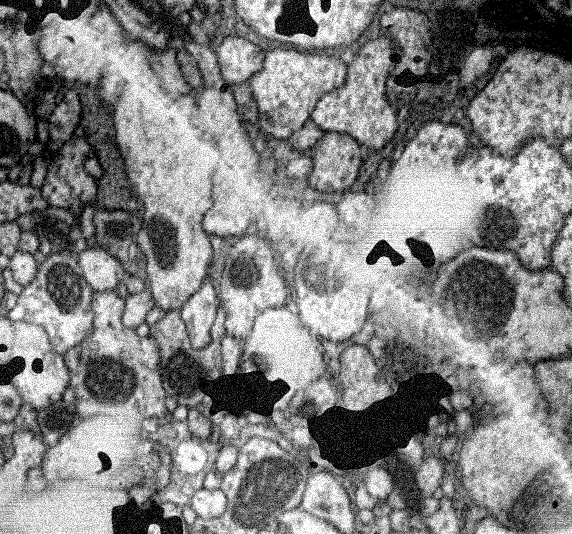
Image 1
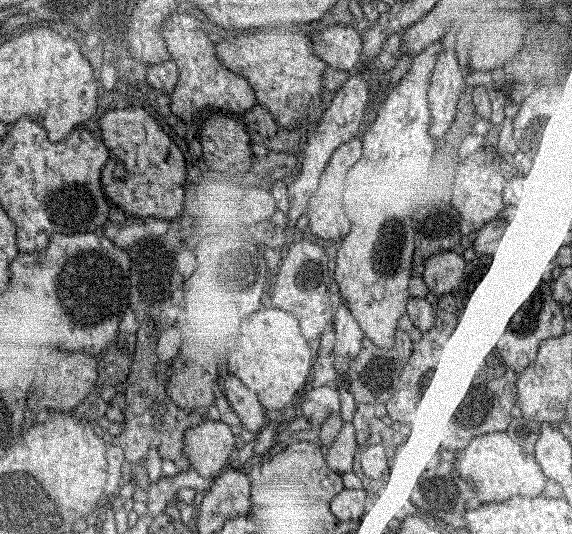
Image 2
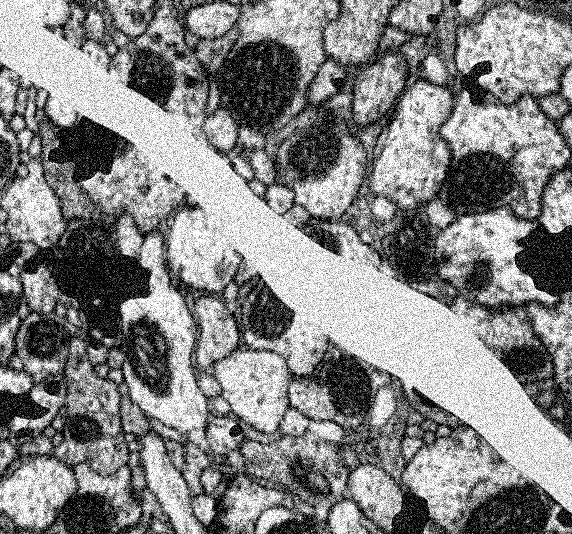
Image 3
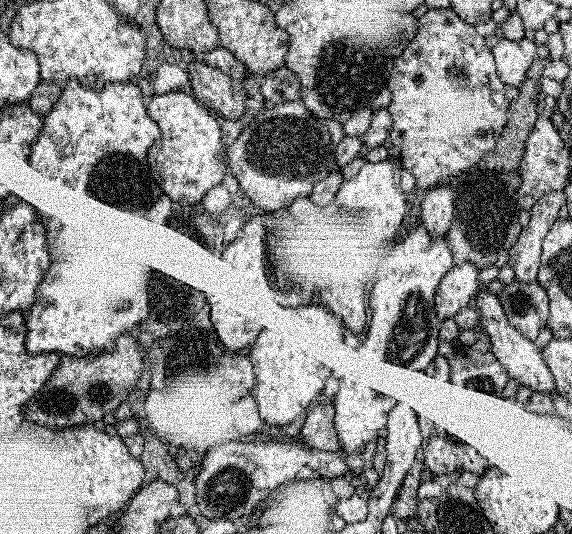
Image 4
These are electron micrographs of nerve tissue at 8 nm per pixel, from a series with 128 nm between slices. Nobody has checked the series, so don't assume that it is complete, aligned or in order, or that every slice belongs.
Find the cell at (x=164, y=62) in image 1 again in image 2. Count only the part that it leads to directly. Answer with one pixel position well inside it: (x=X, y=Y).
(x=435, y=26)

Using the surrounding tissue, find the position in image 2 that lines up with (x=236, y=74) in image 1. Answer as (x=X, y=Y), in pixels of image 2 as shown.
(x=336, y=66)

